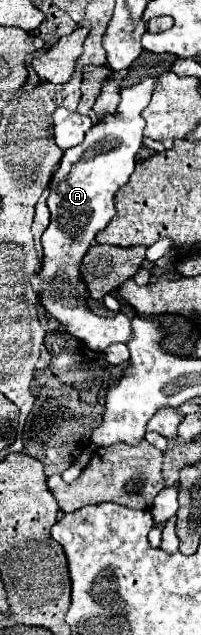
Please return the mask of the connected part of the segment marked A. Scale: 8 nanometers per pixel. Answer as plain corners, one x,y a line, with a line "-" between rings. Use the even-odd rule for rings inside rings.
149,76
135,86
121,90
117,110
113,114
103,114
103,118
91,126
89,134
85,134
85,142
81,146
63,152
63,158
49,182
47,206
51,210
51,224
41,236
45,258
43,268
33,276
33,290
47,312
59,322
69,324
69,332
81,338
87,348
95,352
103,352
113,342
127,342
131,338
131,322
120,311
112,318
104,318
95,316
87,308
87,288
81,282
79,266
85,252
95,242
95,234
115,216
115,192
127,184
133,174
135,154
143,146
145,120
141,118
141,112
149,104
155,88
157,78

